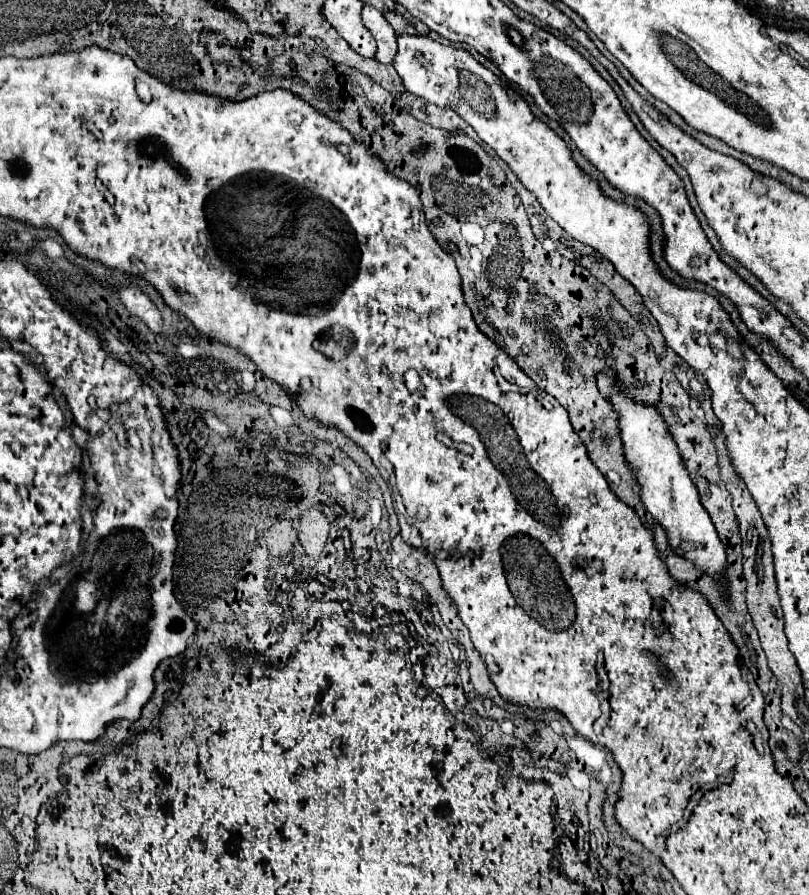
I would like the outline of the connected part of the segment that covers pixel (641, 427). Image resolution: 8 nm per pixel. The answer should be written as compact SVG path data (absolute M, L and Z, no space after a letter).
M603 371L597 375L599 391L611 399L615 411L619 413L619 427L623 435L623 449L627 461L635 469L635 477L641 487L641 501L647 511L665 527L669 533L671 547L679 553L689 557L699 569L719 577L725 565L725 549L717 537L717 531L699 501L699 493L689 479L685 465L681 463L679 451L675 441L671 439L663 419L659 413L649 405L637 405L631 399L627 401L617 385L615 385L615 371Z

